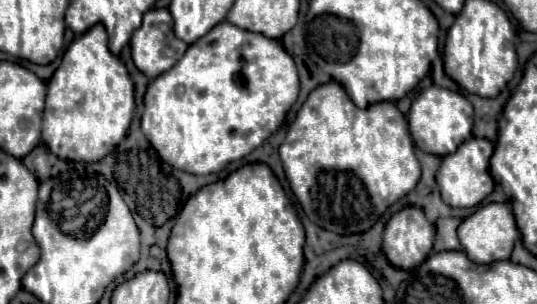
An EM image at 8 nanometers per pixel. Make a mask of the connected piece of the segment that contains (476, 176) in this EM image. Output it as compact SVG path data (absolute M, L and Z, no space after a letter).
M472 136L466 142L462 142L454 154L448 154L442 158L440 170L436 174L436 182L440 188L442 200L448 206L472 208L472 206L480 204L494 190L494 180L488 172L488 162L490 162L492 152L494 152L494 144L490 140Z

